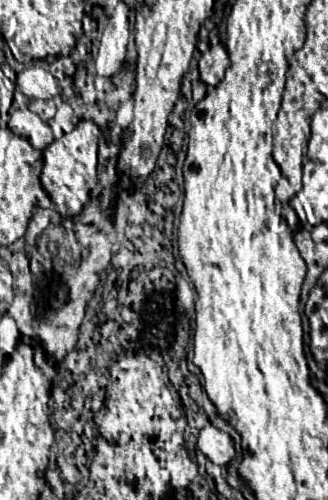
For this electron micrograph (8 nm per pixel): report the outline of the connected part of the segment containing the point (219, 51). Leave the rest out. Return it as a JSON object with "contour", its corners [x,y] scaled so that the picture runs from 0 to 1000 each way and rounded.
{"contour":[[[652,90],[616,110],[616,118],[604,124],[610,158],[634,174],[659,174],[677,162],[695,130],[701,130],[701,122],[695,122],[695,106],[689,106],[683,90]]]}

